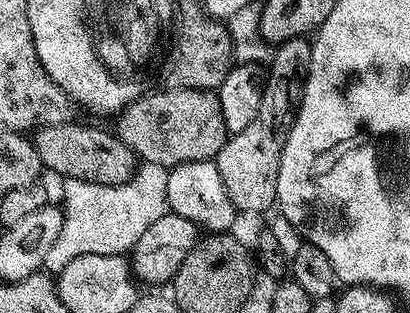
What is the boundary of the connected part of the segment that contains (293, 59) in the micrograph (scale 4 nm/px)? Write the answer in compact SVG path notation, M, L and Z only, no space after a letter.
M305 38L276 45L267 64L269 77L264 77L255 119L247 126L247 130L232 133L215 157L219 178L223 178L223 186L227 186L227 198L231 198L238 213L265 214L277 203L281 147L285 145L287 125L295 108L293 83L296 80L298 83L299 77L308 69L312 53L313 45Z

